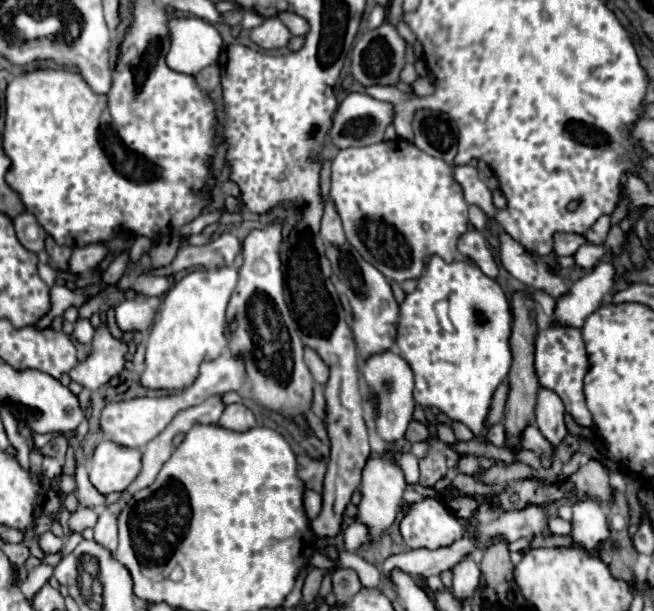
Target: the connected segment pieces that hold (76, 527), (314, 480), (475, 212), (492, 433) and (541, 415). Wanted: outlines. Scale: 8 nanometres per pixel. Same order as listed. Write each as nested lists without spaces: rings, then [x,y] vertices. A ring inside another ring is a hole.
[[[78,508],[76,512],[70,514],[70,522],[68,522],[68,530],[72,532],[82,532],[86,528],[94,528],[96,524],[96,512],[92,508]]]
[[[310,456],[298,458],[298,476],[306,488],[322,492],[322,480],[326,474],[326,460],[314,460]]]
[[[468,206],[468,214],[470,214],[470,224],[482,232],[488,224],[488,218],[484,216],[484,212],[480,212],[480,208],[476,208],[476,206]]]
[[[494,424],[490,430],[488,430],[488,442],[492,442],[494,446],[498,448],[506,448],[506,432],[504,432],[504,424]]]
[[[540,388],[534,416],[536,416],[536,426],[540,428],[540,432],[554,446],[558,446],[564,440],[564,436],[568,434],[566,424],[564,424],[564,404],[556,392],[552,392],[548,388]]]

